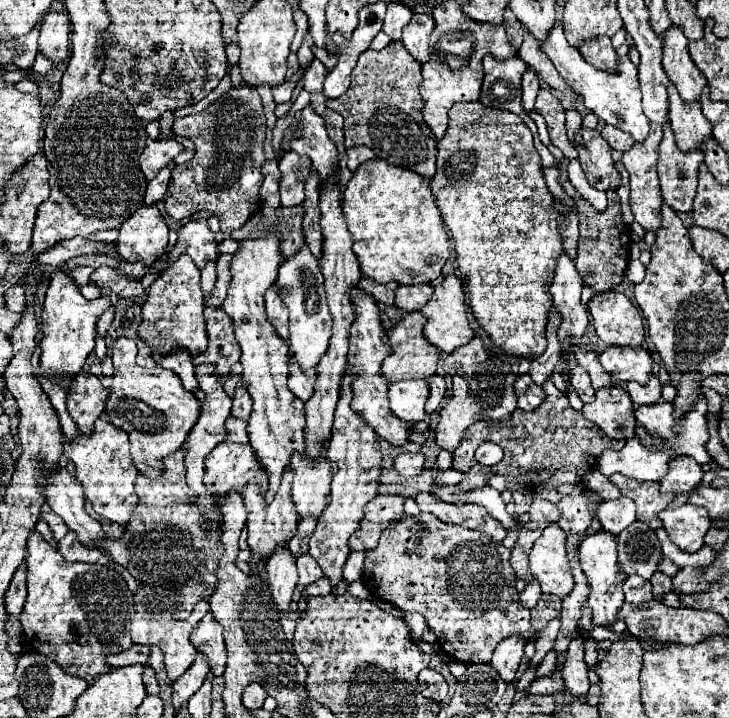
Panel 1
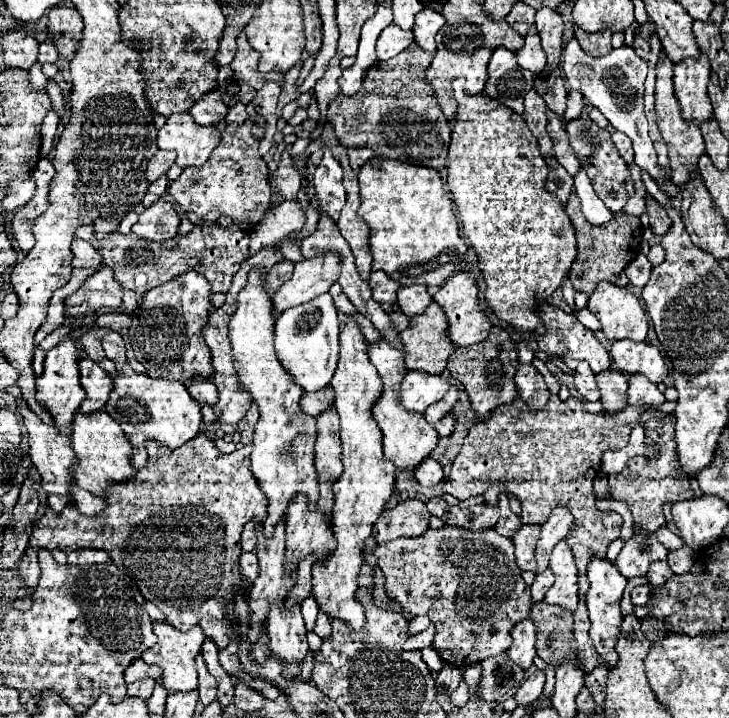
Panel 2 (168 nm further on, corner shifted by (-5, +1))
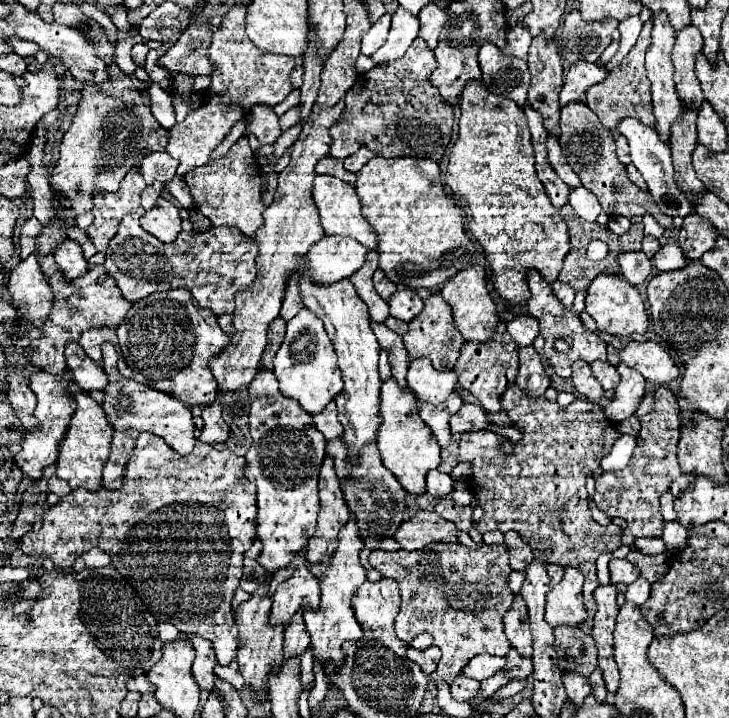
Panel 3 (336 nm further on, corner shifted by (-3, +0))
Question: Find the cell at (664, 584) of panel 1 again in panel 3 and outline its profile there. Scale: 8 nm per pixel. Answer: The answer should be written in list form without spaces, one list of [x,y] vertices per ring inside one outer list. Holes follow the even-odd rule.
[[[631,550],[629,554],[627,554],[627,560],[629,562],[633,562],[635,566],[639,566],[639,570],[641,570],[641,576],[647,580],[647,582],[657,582],[657,580],[661,580],[665,574],[667,574],[667,570],[669,570],[669,556],[667,554],[657,554],[657,556],[645,556],[645,554],[641,554],[639,550]]]

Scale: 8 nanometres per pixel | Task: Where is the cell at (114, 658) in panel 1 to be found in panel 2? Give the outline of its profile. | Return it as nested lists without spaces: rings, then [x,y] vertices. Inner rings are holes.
[[[143,659],[133,661],[133,663],[127,667],[125,681],[127,681],[127,683],[135,683],[135,681],[139,681],[139,679],[143,679],[143,677],[151,677],[151,679],[157,681],[157,679],[161,677],[161,673],[159,673],[159,669],[155,669],[153,665],[145,665]]]

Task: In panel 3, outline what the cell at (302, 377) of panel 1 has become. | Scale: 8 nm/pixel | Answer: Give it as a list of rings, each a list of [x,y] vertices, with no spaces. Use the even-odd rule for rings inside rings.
[[[329,402],[329,406],[325,406],[325,410],[321,410],[321,414],[315,414],[313,416],[313,422],[315,422],[317,430],[323,432],[325,440],[339,438],[343,434],[341,432],[341,424],[337,420],[337,410],[335,410],[333,402]]]

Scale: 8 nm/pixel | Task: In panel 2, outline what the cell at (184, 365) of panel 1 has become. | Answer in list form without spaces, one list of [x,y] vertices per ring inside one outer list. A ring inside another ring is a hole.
[[[193,381],[191,385],[187,385],[187,389],[197,403],[207,403],[213,407],[219,399],[219,393],[211,381]]]

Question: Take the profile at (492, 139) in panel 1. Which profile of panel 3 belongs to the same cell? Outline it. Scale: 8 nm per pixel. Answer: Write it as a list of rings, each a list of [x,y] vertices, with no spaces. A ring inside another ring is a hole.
[[[479,80],[465,84],[459,100],[459,138],[451,148],[445,182],[467,216],[467,226],[477,242],[483,246],[485,260],[493,272],[493,286],[497,294],[517,306],[527,304],[527,272],[535,268],[549,284],[553,284],[561,272],[563,258],[569,252],[569,228],[565,226],[559,210],[549,202],[541,180],[535,170],[535,154],[531,146],[531,134],[523,108],[513,100],[491,94]]]

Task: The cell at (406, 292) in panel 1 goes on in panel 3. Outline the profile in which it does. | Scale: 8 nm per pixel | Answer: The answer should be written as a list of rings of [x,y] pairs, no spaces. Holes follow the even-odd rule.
[[[413,288],[397,290],[389,300],[389,314],[405,322],[411,322],[421,310],[423,310],[423,300],[417,296]]]

